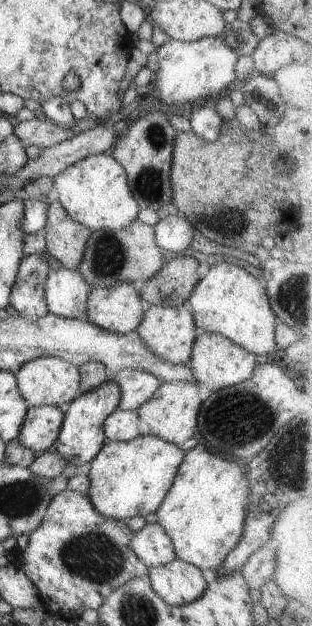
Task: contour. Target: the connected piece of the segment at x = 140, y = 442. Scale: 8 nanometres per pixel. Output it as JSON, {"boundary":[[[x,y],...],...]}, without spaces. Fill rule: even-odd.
{"boundary":[[[140,434],[130,441],[106,442],[99,454],[91,461],[89,480],[91,486],[86,494],[97,512],[113,520],[129,520],[133,516],[146,516],[161,506],[177,476],[184,459],[183,450],[173,442],[149,434]]]}

